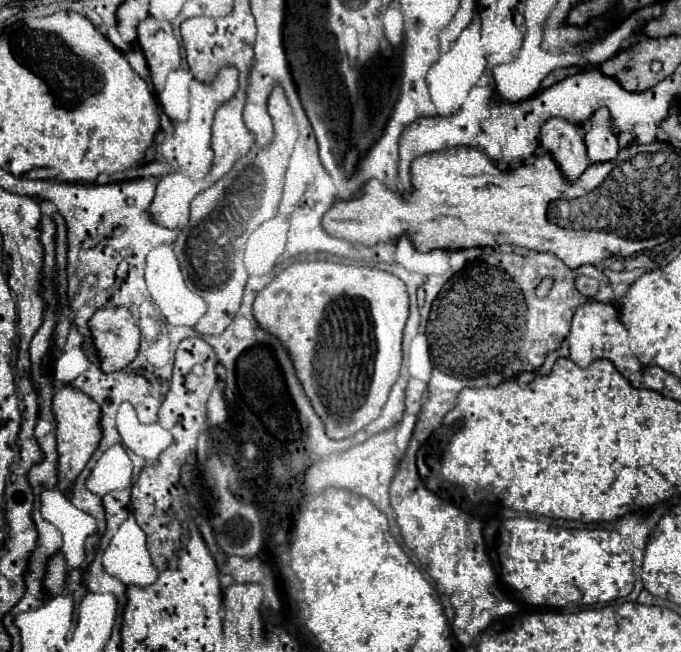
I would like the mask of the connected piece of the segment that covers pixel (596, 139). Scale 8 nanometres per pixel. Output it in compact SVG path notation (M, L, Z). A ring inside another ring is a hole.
M599 107L589 119L589 123L591 123L591 129L585 133L589 161L597 163L597 161L613 159L619 153L619 141L613 131L609 111L605 107Z

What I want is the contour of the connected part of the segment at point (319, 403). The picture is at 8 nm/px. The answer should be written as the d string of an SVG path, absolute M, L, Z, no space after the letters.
M295 261L257 293L253 315L261 329L285 345L295 375L331 439L351 437L381 415L403 361L401 341L409 317L409 293L401 279L381 269L353 267L339 261Z

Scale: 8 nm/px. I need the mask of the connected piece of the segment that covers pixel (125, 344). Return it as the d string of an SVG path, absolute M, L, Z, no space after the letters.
M99 309L89 319L89 329L103 373L121 371L137 357L141 331L129 309Z

